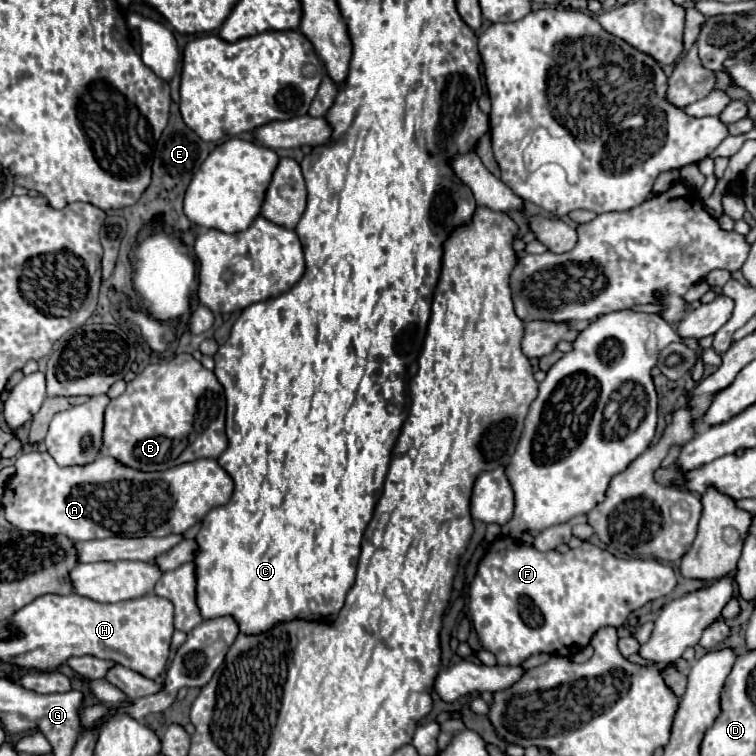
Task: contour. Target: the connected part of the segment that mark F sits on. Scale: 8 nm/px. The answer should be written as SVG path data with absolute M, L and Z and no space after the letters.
M500 535L489 545L477 565L469 587L469 613L483 649L491 651L499 665L519 665L535 653L555 653L571 657L589 645L601 627L621 627L625 619L645 603L669 595L677 585L673 569L657 559L619 559L609 551L583 543L579 549L561 555L557 551L539 553L519 540Z

